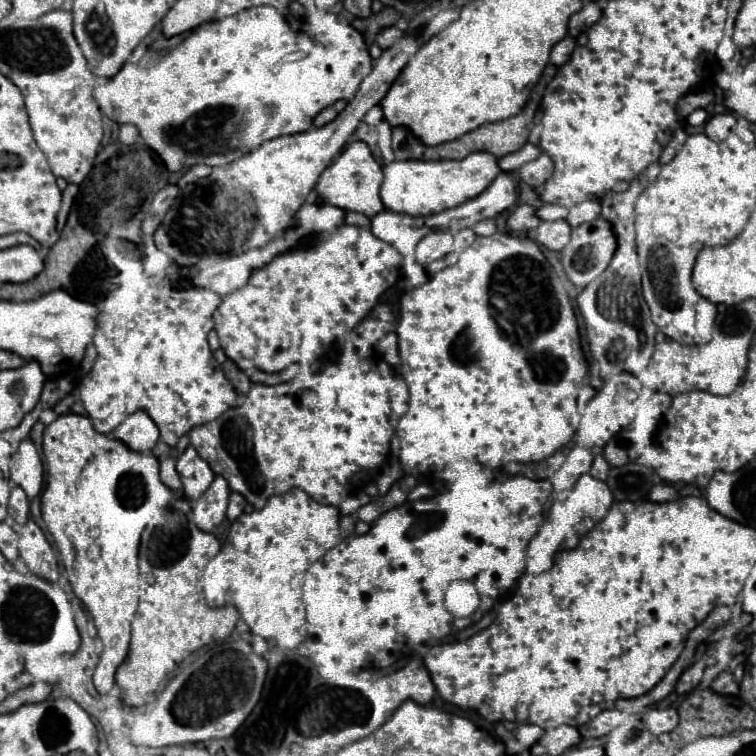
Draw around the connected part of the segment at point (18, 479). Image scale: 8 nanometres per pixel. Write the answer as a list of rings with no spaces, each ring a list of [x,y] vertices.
[[[32,438],[22,440],[18,450],[14,452],[10,460],[10,478],[20,488],[24,488],[28,498],[34,498],[40,494],[42,482],[44,482],[44,464]]]

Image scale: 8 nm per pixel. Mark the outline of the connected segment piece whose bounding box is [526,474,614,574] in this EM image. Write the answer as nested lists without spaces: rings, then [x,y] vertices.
[[[590,474],[580,476],[580,480],[576,482],[576,488],[572,490],[564,490],[562,494],[558,494],[556,502],[552,504],[550,516],[544,520],[540,532],[532,538],[532,542],[528,542],[528,572],[540,574],[546,572],[548,568],[552,568],[552,558],[556,556],[556,552],[560,548],[576,548],[576,544],[582,540],[584,534],[588,534],[608,512],[608,508],[612,506],[614,496],[610,492],[610,488],[606,486],[606,482],[592,478]]]

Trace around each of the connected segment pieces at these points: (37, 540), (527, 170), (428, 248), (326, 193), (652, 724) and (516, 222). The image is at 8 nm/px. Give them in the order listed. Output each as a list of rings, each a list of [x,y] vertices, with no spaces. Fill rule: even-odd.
[[[32,520],[24,524],[18,540],[18,558],[14,562],[8,562],[8,566],[24,576],[36,574],[52,582],[58,582],[60,576],[54,548]]]
[[[540,154],[536,160],[532,160],[532,162],[528,162],[528,164],[522,166],[518,170],[518,176],[520,176],[520,180],[524,184],[536,188],[536,186],[544,184],[550,178],[552,170],[554,170],[554,162],[546,154]]]
[[[428,232],[428,236],[424,236],[416,246],[416,258],[424,264],[444,258],[452,252],[452,242],[452,232]]]
[[[352,142],[348,148],[322,172],[316,184],[316,204],[332,204],[342,210],[362,212],[368,218],[384,210],[380,200],[380,184],[382,184],[382,164],[372,156],[370,148],[364,142]]]
[[[666,708],[666,710],[650,710],[648,718],[646,718],[648,730],[658,736],[664,732],[670,732],[678,726],[678,712],[674,708]]]
[[[518,204],[518,206],[514,208],[514,212],[508,216],[506,226],[508,226],[510,230],[520,232],[520,230],[530,230],[530,228],[538,226],[538,222],[540,222],[540,218],[536,216],[536,210],[534,210],[532,206]]]

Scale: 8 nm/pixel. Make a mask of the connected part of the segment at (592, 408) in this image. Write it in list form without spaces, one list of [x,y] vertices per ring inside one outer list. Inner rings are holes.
[[[622,372],[616,378],[606,380],[604,386],[596,392],[596,396],[586,404],[586,408],[582,412],[580,426],[576,432],[576,442],[584,448],[602,448],[606,442],[610,442],[610,438],[614,434],[618,434],[622,428],[630,426],[630,422],[634,420],[634,414],[636,414],[636,408],[632,404],[634,396],[636,396],[636,386],[638,386],[638,380],[628,372]]]

